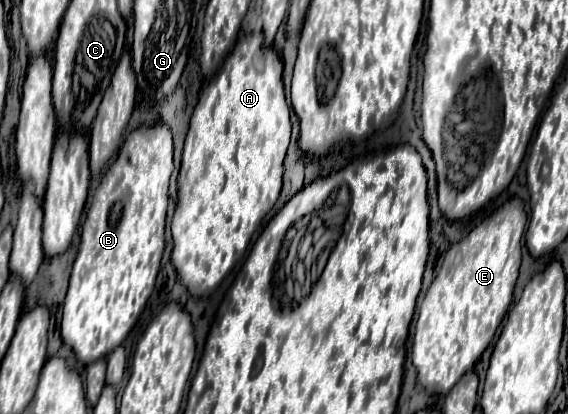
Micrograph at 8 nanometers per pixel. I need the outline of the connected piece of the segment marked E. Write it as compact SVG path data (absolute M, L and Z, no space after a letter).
M519 199L507 201L503 207L499 207L491 217L487 217L483 223L479 223L463 241L451 245L451 249L445 255L443 267L435 281L431 283L425 301L421 305L421 313L415 327L413 337L413 365L417 369L417 383L427 391L435 395L447 395L451 387L469 371L475 367L483 351L489 347L491 339L495 337L509 305L513 299L513 287L519 277L519 265L521 265L521 237L523 237L523 215L527 225L527 213L523 209L523 203Z

